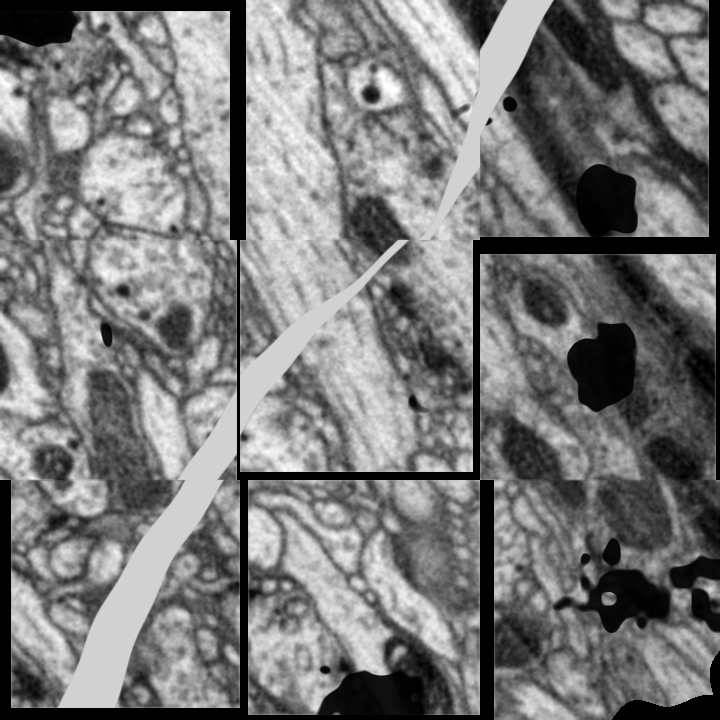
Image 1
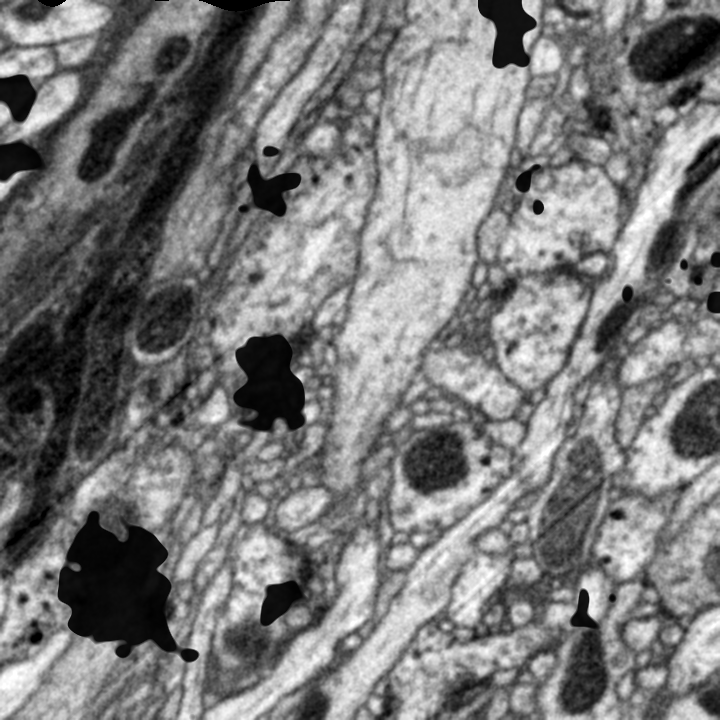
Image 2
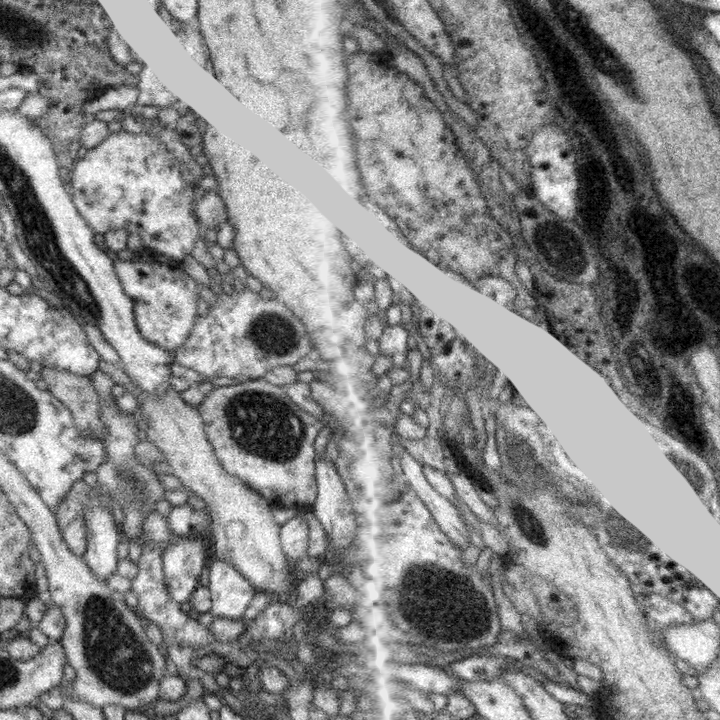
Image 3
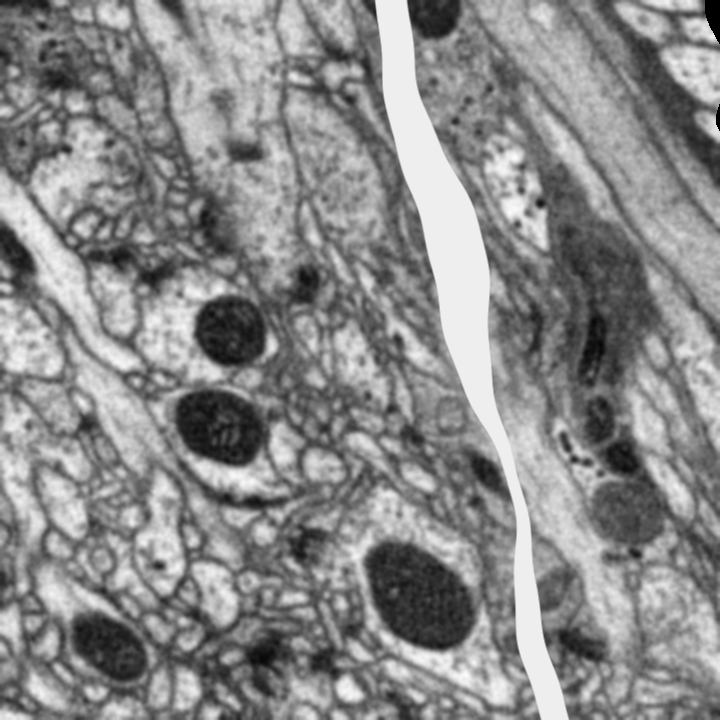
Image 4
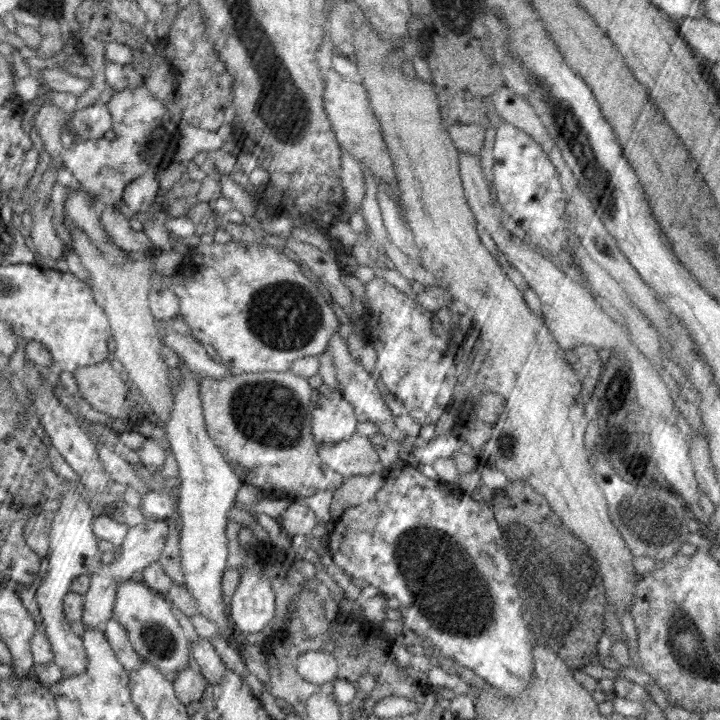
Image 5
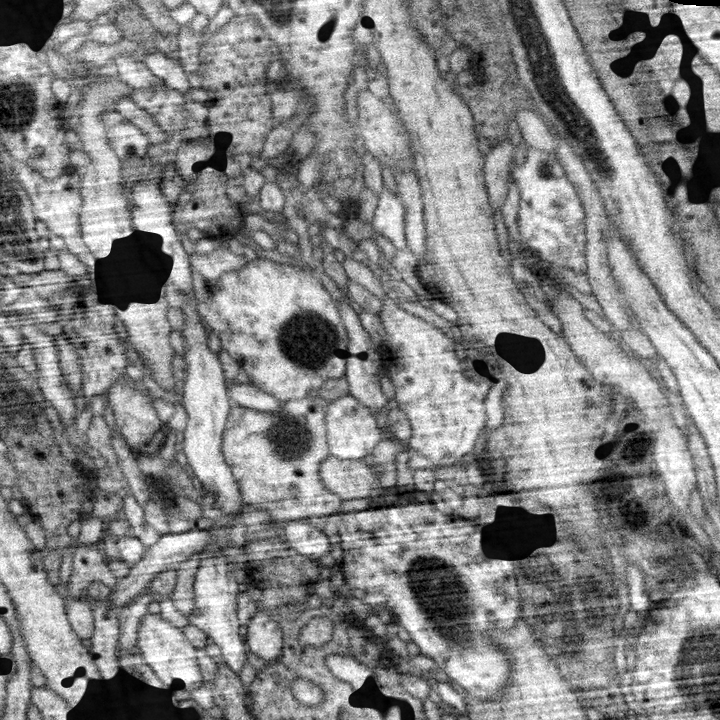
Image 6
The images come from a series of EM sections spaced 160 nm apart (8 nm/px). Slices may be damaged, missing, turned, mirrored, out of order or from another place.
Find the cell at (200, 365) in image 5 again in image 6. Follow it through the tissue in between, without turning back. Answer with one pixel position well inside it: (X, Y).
(247, 396)

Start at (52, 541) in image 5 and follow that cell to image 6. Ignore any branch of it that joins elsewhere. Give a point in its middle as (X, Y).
(89, 565)

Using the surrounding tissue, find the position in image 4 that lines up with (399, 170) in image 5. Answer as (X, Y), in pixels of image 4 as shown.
(344, 179)

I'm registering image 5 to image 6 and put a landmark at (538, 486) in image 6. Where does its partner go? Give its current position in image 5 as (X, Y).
(523, 449)

